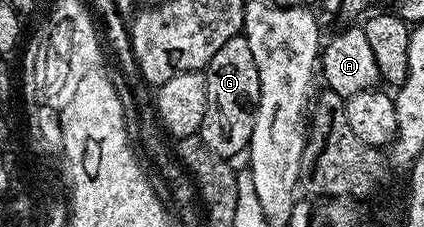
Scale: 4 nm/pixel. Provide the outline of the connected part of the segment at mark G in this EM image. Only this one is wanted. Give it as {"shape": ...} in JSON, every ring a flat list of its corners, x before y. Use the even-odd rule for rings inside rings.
{"shape":[[244,34,231,37,219,48,219,53,211,57,205,66,205,92,207,109,203,113,203,125,199,132,206,149,221,159,232,160,248,148,251,141,251,129,255,125,255,113,259,101,259,69,255,65,255,56,251,54,251,45]]}

